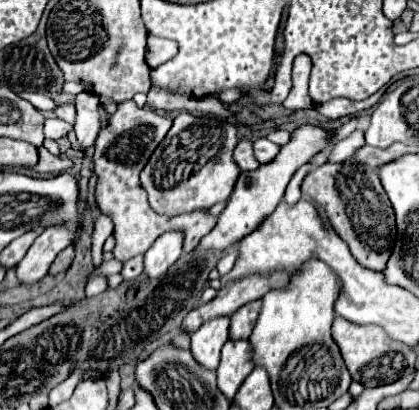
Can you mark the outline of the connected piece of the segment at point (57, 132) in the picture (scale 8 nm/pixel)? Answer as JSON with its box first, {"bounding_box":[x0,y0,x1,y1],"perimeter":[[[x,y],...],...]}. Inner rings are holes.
{"bounding_box":[43,118,71,140],"perimeter":[[[45,118],[45,122],[43,122],[43,134],[45,134],[45,138],[51,138],[51,140],[63,138],[69,130],[71,130],[71,124],[67,124],[59,118]]]}

